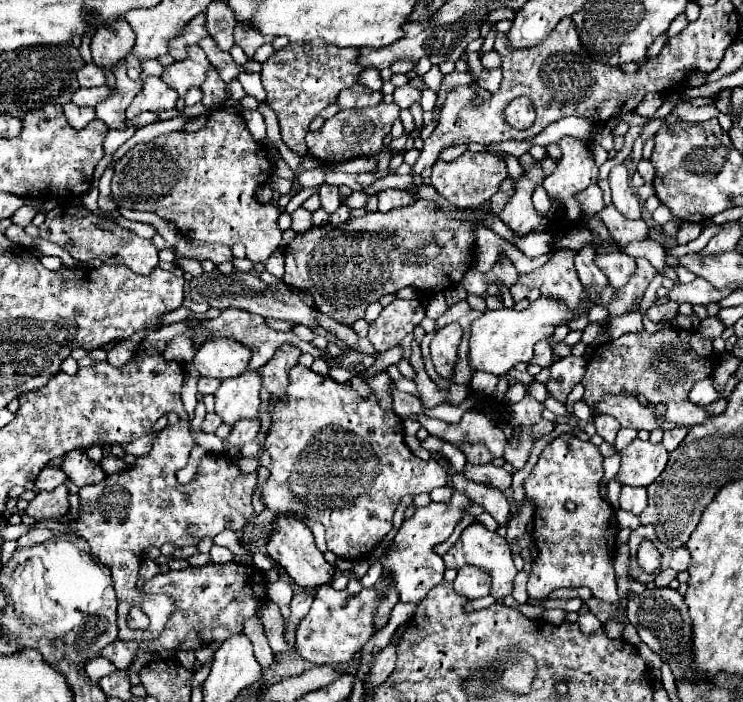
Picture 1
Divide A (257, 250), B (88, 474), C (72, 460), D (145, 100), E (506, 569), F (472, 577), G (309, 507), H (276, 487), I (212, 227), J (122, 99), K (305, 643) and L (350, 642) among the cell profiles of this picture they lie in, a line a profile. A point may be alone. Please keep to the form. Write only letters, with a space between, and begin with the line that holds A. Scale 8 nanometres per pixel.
A I
B C
D
E
F
G H
J
K L

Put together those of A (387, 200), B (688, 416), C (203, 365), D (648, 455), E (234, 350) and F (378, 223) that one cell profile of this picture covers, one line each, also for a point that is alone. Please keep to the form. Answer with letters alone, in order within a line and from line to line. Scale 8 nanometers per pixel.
A
B
C E
D
F

